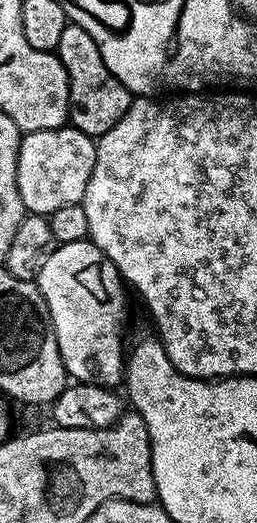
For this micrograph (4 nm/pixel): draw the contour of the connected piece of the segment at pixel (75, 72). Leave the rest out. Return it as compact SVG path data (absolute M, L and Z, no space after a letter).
M69 22L68 27L62 29L62 41L58 41L55 54L60 56L68 74L68 118L71 126L93 137L114 129L130 109L134 96L116 80L110 69L106 69L106 61L102 61L102 53L98 53L94 37L90 37L86 29Z

